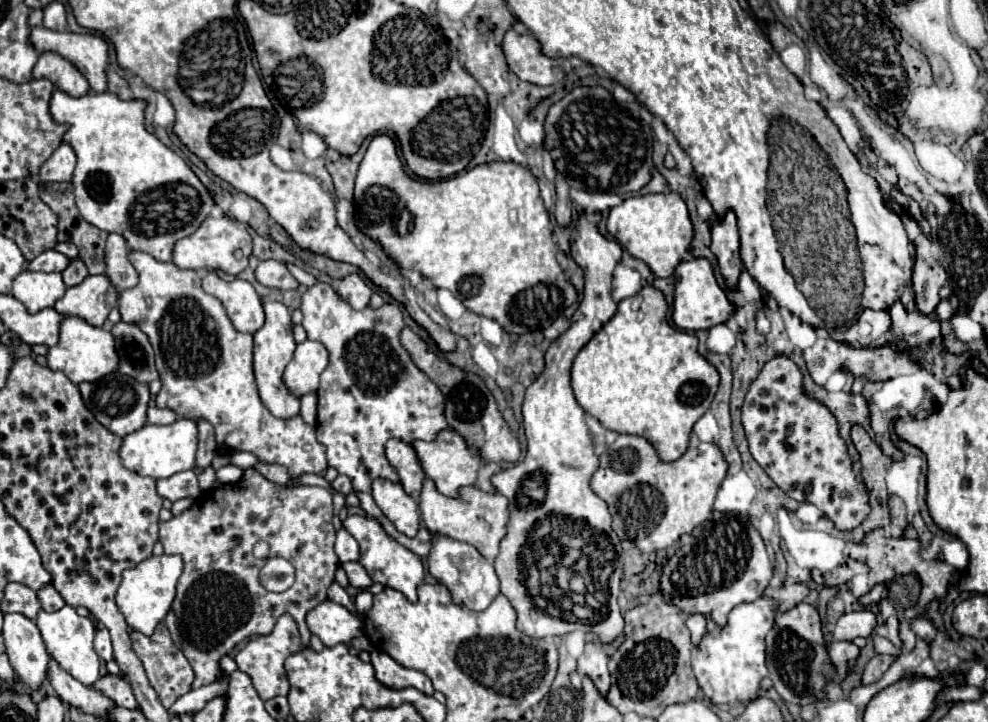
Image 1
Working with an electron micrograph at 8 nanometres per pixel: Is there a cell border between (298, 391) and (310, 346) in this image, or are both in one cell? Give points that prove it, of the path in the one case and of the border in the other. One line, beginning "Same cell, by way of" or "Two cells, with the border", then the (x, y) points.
Same cell, by way of (306, 369)

